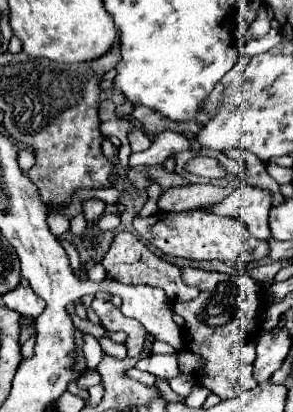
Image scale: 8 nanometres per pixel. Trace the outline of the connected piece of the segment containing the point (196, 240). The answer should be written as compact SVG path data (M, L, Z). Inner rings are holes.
M203 209L183 211L183 213L159 211L155 213L155 217L135 217L133 227L145 241L149 241L159 251L173 257L209 259L209 261L217 259L223 263L251 263L251 261L261 261L269 255L269 245L265 241L251 237L245 225L241 225L237 219L217 217L205 213Z

